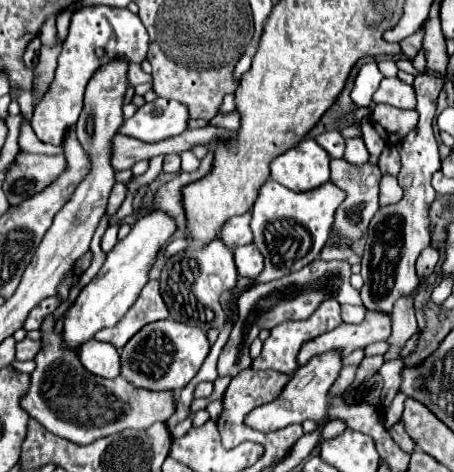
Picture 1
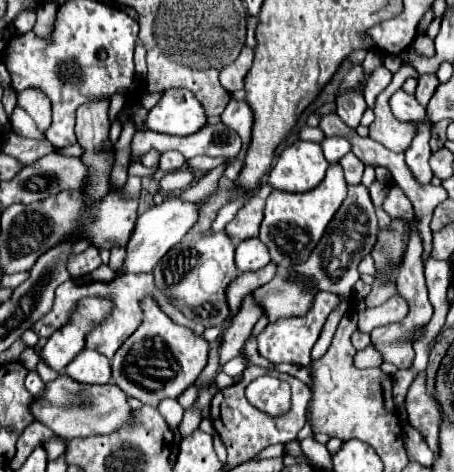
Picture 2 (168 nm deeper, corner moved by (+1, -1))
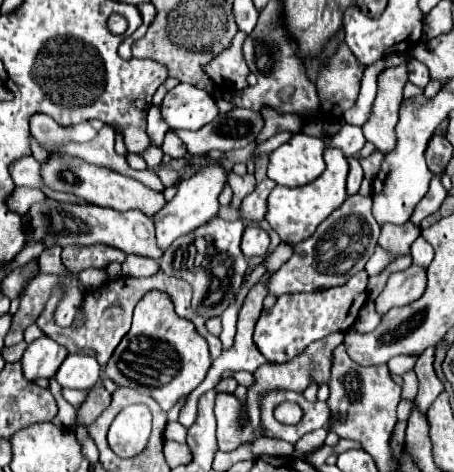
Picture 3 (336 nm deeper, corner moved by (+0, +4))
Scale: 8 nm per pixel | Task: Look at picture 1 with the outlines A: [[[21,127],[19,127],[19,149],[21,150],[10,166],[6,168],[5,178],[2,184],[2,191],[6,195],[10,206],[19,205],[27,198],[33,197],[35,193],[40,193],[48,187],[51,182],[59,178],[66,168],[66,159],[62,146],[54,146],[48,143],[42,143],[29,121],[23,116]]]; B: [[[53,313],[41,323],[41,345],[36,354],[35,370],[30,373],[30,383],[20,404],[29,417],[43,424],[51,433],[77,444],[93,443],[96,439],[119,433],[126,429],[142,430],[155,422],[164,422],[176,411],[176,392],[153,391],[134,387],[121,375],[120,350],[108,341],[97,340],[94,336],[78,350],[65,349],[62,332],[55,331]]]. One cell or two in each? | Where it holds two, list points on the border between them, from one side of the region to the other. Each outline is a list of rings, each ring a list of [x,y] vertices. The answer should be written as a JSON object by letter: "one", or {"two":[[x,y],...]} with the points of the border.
{"A":{"two":[[20,152],[42,153],[63,154]]},"B":{"two":[[78,350],[79,361],[93,374],[105,378],[112,378],[120,374]]}}

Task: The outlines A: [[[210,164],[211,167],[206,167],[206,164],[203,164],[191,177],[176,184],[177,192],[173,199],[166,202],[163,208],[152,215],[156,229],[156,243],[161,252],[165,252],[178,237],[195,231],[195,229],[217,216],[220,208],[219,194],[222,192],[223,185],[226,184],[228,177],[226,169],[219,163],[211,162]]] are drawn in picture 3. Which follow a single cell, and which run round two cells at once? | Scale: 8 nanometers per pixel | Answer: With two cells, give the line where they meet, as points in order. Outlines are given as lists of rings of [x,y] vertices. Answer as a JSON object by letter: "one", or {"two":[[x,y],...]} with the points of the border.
{"A":"one"}

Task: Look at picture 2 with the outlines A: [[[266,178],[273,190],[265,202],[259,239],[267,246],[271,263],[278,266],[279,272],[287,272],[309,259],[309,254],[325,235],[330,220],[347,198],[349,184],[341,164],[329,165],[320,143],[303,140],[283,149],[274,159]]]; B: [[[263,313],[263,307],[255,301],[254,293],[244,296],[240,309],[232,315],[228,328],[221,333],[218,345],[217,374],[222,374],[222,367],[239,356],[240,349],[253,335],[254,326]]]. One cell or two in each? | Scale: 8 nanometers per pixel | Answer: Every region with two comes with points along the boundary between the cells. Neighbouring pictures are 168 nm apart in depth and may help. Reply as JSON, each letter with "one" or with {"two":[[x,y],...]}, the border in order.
{"A":{"two":[[329,165],[323,178],[311,189],[303,192],[273,189]]},"B":"one"}

